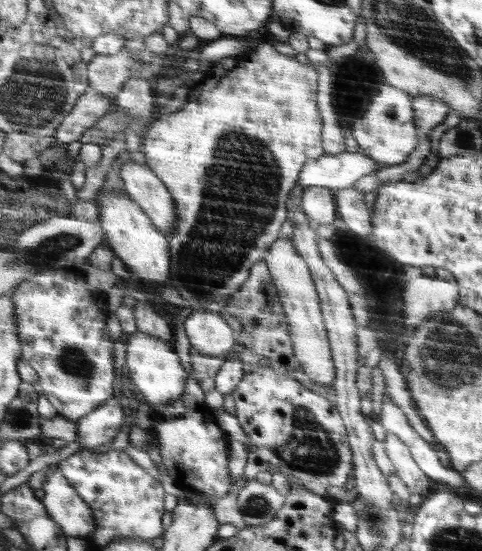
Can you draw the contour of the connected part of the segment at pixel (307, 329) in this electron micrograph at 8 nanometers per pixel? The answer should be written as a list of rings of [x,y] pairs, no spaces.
[[[285,238],[274,242],[264,261],[268,264],[273,286],[277,288],[278,300],[286,314],[288,330],[293,338],[294,354],[297,355],[304,374],[320,386],[332,387],[336,377],[333,351],[324,315],[321,313],[320,296],[317,294],[309,264],[297,252],[294,242]]]

